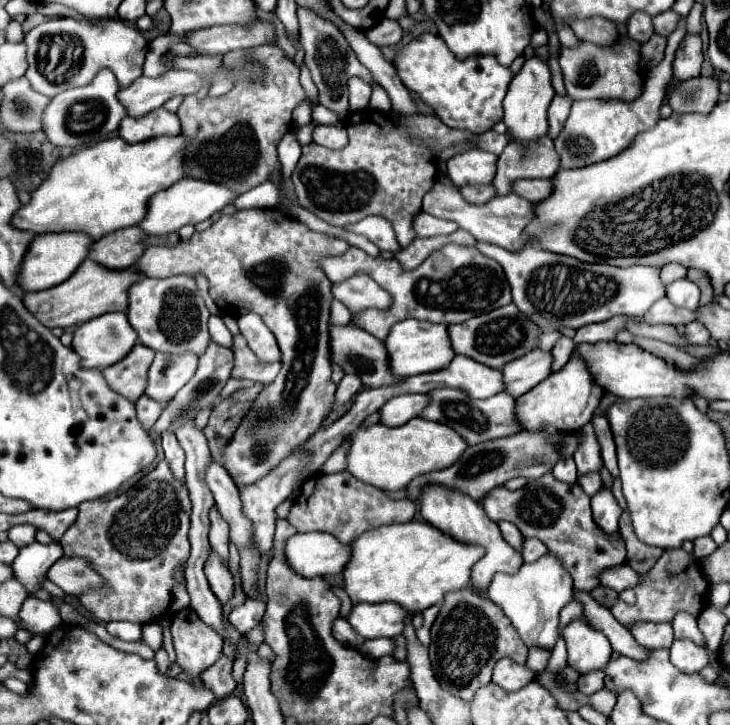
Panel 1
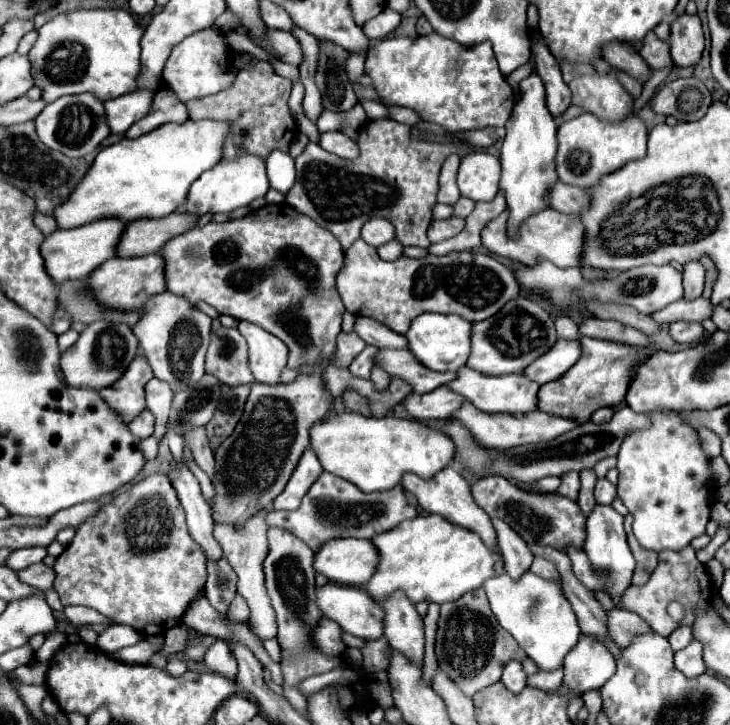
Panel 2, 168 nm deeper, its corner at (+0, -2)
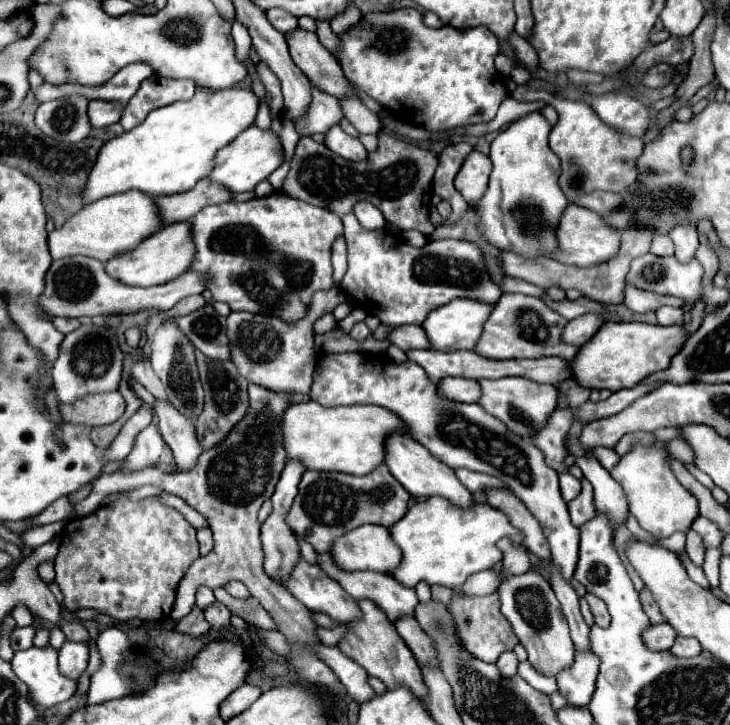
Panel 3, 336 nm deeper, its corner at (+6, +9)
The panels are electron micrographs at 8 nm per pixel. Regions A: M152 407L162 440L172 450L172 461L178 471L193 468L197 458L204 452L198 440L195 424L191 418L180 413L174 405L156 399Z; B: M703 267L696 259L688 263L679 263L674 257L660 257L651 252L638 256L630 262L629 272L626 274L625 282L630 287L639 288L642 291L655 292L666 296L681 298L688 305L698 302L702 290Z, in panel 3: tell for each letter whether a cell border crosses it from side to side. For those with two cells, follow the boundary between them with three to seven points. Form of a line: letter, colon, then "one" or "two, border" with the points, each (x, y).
A: one
B: one

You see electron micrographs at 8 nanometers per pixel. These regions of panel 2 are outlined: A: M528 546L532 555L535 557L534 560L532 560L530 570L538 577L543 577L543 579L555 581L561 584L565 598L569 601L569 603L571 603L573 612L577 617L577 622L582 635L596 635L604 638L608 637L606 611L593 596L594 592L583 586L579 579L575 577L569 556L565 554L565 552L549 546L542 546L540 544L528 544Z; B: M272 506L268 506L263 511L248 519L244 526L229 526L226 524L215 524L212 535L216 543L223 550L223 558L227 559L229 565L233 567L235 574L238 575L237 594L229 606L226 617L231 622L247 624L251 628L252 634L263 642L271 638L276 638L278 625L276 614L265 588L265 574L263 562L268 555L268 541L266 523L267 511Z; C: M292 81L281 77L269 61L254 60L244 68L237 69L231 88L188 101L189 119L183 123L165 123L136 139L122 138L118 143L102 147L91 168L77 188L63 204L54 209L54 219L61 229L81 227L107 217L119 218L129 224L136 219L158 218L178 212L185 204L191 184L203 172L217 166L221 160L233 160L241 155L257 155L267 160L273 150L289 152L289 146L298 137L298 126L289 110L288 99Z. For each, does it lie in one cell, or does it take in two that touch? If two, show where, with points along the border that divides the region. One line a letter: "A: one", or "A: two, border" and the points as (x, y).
A: two, border (535, 557), (540, 555), (543, 558), (549, 559), (554, 564), (561, 577), (561, 584)
B: two, border (237, 594), (244, 599), (249, 608), (247, 623)
C: two, border (189, 119), (212, 118), (225, 120), (230, 125), (221, 151), (222, 159)

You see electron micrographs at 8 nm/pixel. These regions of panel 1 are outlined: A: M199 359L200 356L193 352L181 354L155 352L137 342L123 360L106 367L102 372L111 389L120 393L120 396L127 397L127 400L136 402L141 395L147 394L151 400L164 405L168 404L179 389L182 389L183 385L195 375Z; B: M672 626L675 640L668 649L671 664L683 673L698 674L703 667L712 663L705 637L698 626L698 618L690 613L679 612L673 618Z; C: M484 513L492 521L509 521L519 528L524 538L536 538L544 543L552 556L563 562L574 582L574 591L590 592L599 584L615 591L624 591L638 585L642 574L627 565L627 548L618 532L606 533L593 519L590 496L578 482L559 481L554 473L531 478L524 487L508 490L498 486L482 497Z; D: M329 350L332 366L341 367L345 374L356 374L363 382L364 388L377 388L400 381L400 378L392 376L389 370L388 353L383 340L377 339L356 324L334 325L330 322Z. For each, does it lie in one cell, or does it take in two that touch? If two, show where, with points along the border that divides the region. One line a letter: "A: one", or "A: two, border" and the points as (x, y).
A: two, border (156, 352), (147, 371), (145, 393)
B: two, border (675, 640), (686, 638), (705, 646)
C: two, border (625, 562), (605, 568), (598, 575), (600, 583)
D: one

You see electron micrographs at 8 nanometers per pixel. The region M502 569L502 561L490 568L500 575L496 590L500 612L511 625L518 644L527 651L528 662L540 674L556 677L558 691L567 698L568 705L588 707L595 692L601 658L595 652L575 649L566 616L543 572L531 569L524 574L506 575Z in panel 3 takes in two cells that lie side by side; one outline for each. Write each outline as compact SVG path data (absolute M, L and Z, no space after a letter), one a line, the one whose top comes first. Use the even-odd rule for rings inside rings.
M502 561L496 562L490 568L500 575L496 594L500 601L500 612L505 616L509 625L521 644L527 651L528 662L544 676L554 676L572 664L576 649L570 636L566 616L560 603L550 588L545 574L538 569L531 569L524 574L506 575L502 572Z
M576 650L572 664L556 674L561 695L570 706L588 707L595 692L601 658L592 651Z

